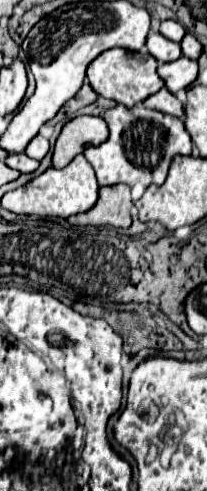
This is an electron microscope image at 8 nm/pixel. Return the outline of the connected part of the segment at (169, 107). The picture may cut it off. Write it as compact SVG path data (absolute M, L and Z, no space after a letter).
M165 87L161 91L157 91L155 95L147 97L143 101L143 105L147 109L157 109L157 111L163 111L163 113L169 113L169 115L175 115L175 117L183 117L181 101L173 93L169 93Z

